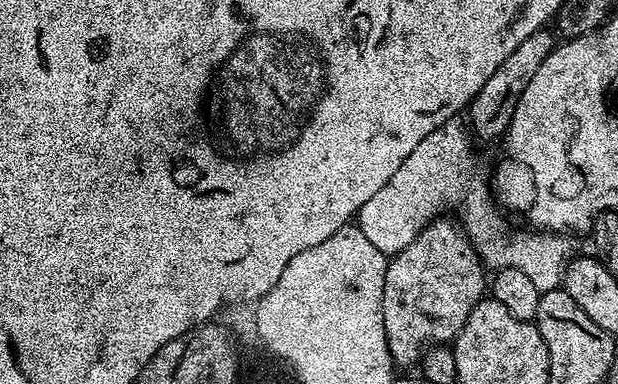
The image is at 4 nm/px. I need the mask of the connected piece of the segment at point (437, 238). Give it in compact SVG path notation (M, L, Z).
M440 217L431 220L414 241L401 253L390 256L385 269L385 293L381 297L381 313L385 321L385 341L389 345L391 362L396 368L411 367L420 362L429 347L450 344L459 336L469 313L489 291L489 275L485 264L475 252L460 222Z

